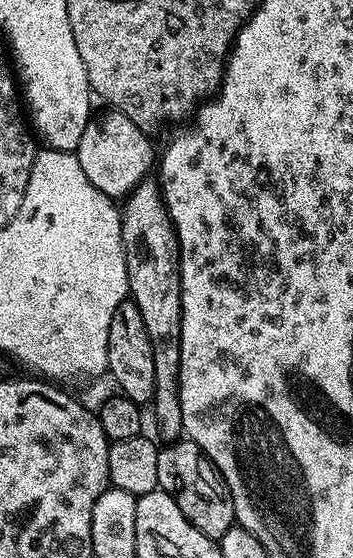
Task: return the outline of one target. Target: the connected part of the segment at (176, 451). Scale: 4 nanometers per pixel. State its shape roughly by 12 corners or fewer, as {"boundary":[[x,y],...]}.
{"boundary":[[194,441],[159,448],[158,488],[192,527],[235,528],[230,484]]}

